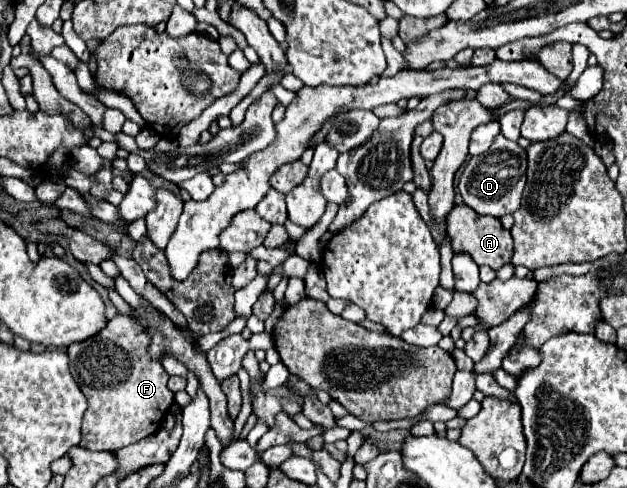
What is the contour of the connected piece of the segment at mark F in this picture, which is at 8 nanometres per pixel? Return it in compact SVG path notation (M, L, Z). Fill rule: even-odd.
M117 315L95 337L67 349L71 375L89 403L83 415L81 447L115 451L161 429L161 421L173 403L173 393L167 389L167 371L149 357L147 345L149 337L143 327L125 315Z

